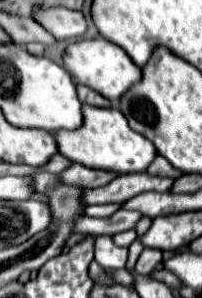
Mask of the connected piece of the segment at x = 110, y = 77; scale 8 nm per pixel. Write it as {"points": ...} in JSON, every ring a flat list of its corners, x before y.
{"points":[[103,37,81,39,67,45,63,53,63,67,71,73,71,77,75,77,75,83,83,83,91,87,93,91,101,93,113,103,117,103,119,97,141,77,141,69,127,57,127,53]]}

